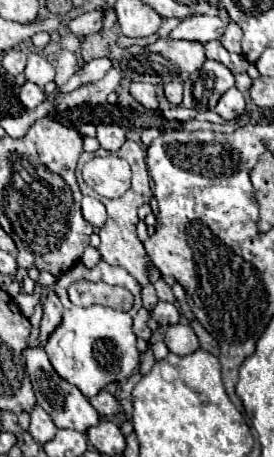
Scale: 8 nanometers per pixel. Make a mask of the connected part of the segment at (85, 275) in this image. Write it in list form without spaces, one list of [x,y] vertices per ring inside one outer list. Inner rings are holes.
[[[100,260],[100,264],[94,270],[86,270],[82,264],[76,264],[72,270],[68,270],[66,274],[62,274],[58,278],[58,282],[54,284],[54,292],[58,294],[58,298],[64,304],[64,320],[54,330],[54,334],[48,338],[48,342],[44,344],[44,350],[50,358],[50,364],[58,372],[58,376],[64,378],[66,382],[70,382],[72,386],[76,386],[86,398],[94,398],[110,382],[126,380],[140,362],[140,354],[136,348],[136,336],[132,332],[132,318],[142,308],[138,282],[124,268],[110,266],[104,260]],[[78,280],[106,282],[106,284],[116,284],[116,286],[128,288],[134,296],[132,310],[116,312],[116,310],[104,308],[104,306],[90,306],[90,308],[74,306],[68,300],[68,286]]]

